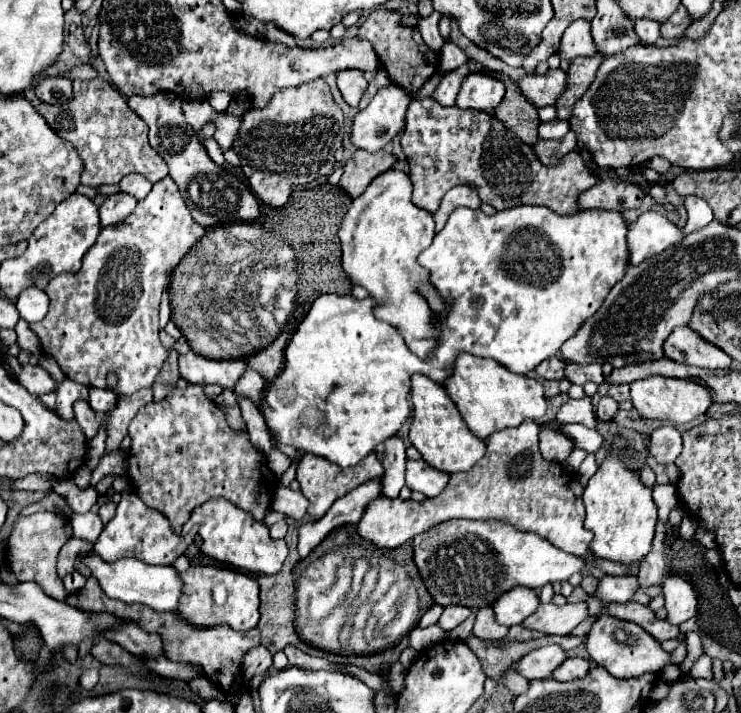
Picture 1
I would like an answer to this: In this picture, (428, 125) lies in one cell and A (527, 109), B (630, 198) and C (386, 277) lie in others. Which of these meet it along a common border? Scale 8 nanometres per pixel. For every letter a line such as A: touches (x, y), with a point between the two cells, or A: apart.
A: touches (511, 131)
B: touches (582, 192)
C: touches (411, 197)

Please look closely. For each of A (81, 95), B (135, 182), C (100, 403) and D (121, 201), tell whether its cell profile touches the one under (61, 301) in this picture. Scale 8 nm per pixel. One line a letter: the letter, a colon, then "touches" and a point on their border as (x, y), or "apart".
A: touches (160, 179)
B: touches (147, 194)
C: touches (106, 388)
D: touches (124, 219)

